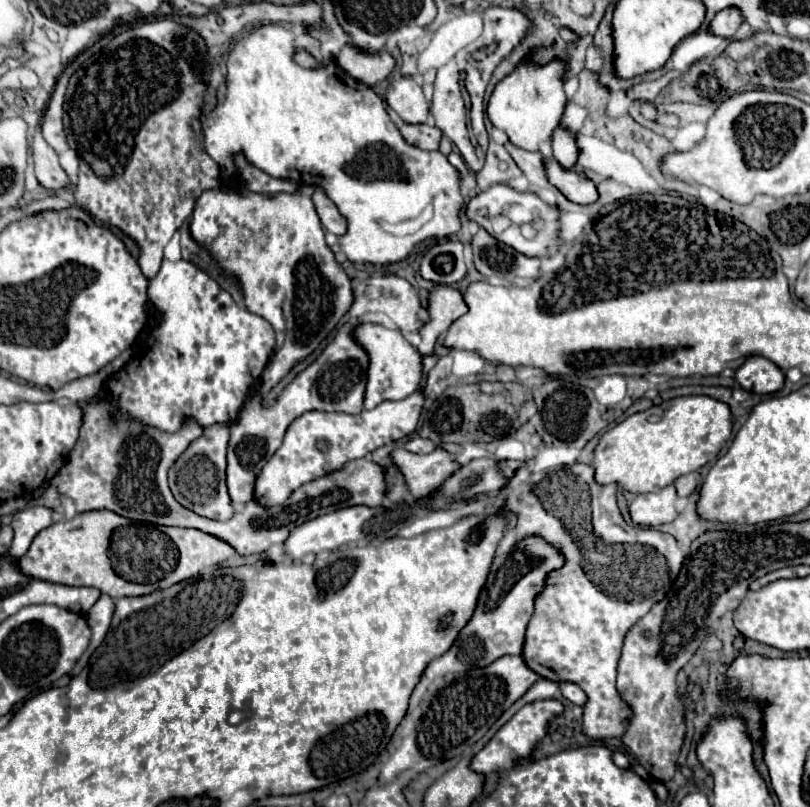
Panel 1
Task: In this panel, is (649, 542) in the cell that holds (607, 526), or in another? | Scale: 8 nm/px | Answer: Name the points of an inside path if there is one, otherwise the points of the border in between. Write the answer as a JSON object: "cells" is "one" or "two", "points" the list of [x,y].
{"cells":"one","points":[[629,537],[642,535]]}

